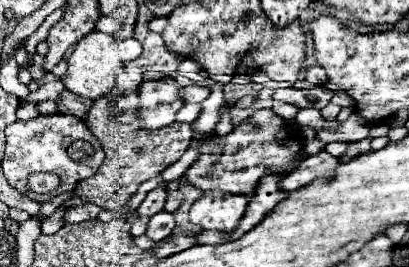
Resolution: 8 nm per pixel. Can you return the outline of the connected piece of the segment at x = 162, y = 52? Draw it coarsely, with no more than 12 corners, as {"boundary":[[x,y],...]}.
{"boundary":[[156,32],[128,64],[146,80],[174,76],[182,58],[170,54]]}

